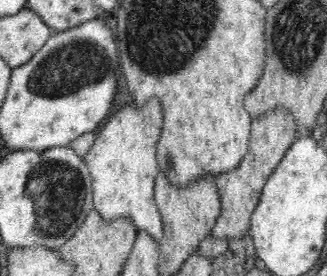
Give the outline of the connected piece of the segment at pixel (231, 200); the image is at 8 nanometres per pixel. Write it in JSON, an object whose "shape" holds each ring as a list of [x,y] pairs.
{"shape":[[[278,105],[278,112],[274,112],[276,108],[270,109],[270,112],[266,111],[260,114],[262,120],[252,122],[249,147],[245,152],[244,159],[238,163],[238,168],[222,172],[215,178],[221,201],[221,212],[216,218],[217,222],[211,233],[214,239],[226,238],[230,242],[244,239],[250,234],[249,216],[257,206],[265,182],[276,169],[277,163],[281,162],[284,152],[297,138],[294,113],[291,109],[286,108],[284,108],[286,112],[284,112],[284,110],[280,110],[280,106],[282,105]]]}

